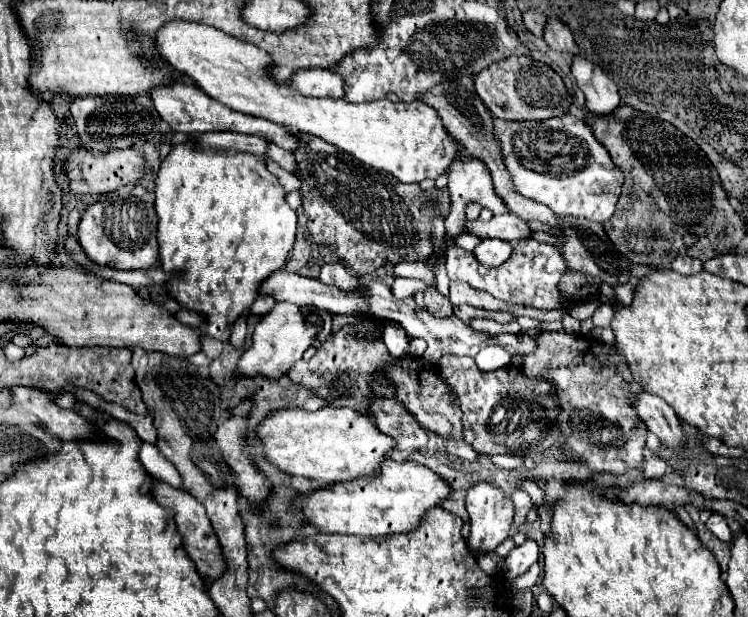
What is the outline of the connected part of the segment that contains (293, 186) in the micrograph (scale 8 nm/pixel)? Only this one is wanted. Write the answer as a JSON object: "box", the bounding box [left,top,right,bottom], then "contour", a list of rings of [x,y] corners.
{"box":[263,157,299,193],"contour":[[[263,157],[265,159],[265,165],[267,165],[267,169],[279,179],[279,183],[283,185],[283,189],[289,193],[289,191],[297,191],[299,189],[299,179],[297,179],[297,175],[293,175],[293,173],[289,173],[289,171],[285,171],[283,167],[279,167],[277,163],[273,163],[269,157]]]}

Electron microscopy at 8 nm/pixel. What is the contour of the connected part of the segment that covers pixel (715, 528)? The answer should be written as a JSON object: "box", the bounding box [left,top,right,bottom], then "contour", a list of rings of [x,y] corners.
{"box":[707,513,731,541],"contour":[[[713,513],[709,519],[707,519],[707,529],[715,535],[715,537],[719,537],[721,541],[731,541],[731,531],[729,531],[729,527],[727,527],[727,521],[725,521],[725,517],[723,515],[717,515],[717,513]]]}

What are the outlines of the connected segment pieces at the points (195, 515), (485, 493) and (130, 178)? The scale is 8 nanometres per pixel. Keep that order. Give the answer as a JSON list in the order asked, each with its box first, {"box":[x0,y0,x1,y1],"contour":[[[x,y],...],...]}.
[{"box":[151,479,225,579],"contour":[[[153,479],[151,481],[151,497],[159,505],[163,505],[163,507],[167,507],[167,509],[171,509],[175,513],[175,525],[177,525],[179,535],[183,537],[183,549],[189,555],[189,559],[195,563],[197,571],[203,577],[217,579],[225,571],[225,561],[223,561],[221,547],[219,547],[217,537],[215,537],[215,531],[213,531],[211,523],[207,519],[205,507],[201,507],[201,503],[197,503],[197,499],[193,499],[193,495],[189,495],[187,491],[175,489],[175,487],[171,487],[169,483],[165,483],[161,479]]]},{"box":[467,483,513,555],"contour":[[[477,483],[467,491],[467,513],[471,519],[471,533],[467,537],[467,547],[473,555],[485,555],[495,551],[495,547],[509,537],[513,525],[513,503],[507,495],[493,489],[489,483]]]},{"box":[67,149,143,195],"contour":[[[125,149],[125,151],[111,151],[107,155],[99,155],[97,159],[93,157],[93,151],[79,151],[69,157],[67,165],[67,175],[69,175],[69,185],[73,193],[79,195],[105,195],[111,193],[123,185],[129,185],[137,181],[143,173],[143,159],[137,151]]]}]

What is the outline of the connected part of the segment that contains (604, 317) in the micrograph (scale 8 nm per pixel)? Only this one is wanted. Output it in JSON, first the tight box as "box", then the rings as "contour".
{"box":[593,303,614,328],"contour":[[[601,303],[599,309],[593,313],[593,324],[595,327],[603,328],[608,327],[614,317],[614,311],[609,311],[613,309],[609,303]]]}

